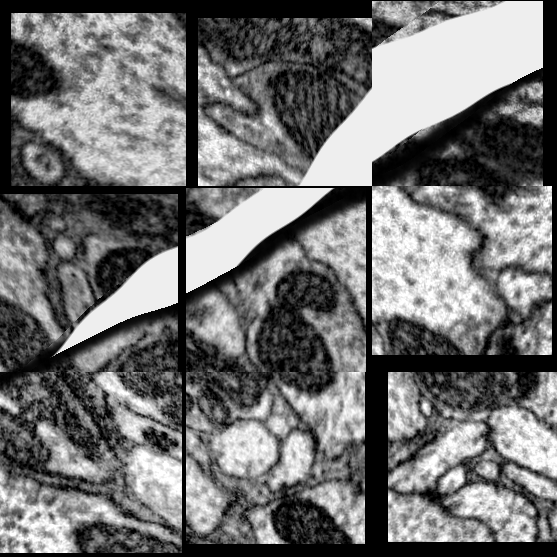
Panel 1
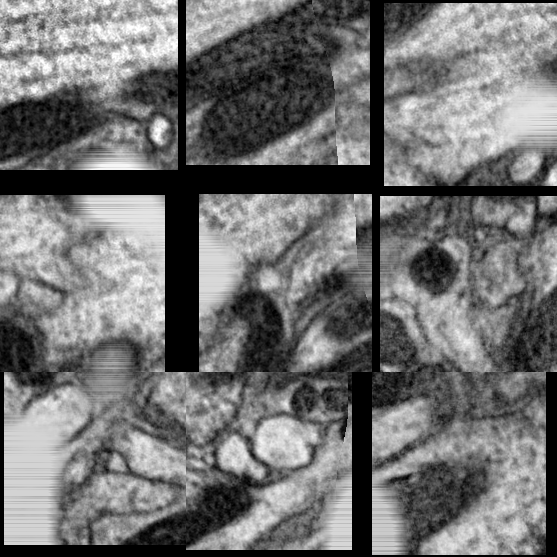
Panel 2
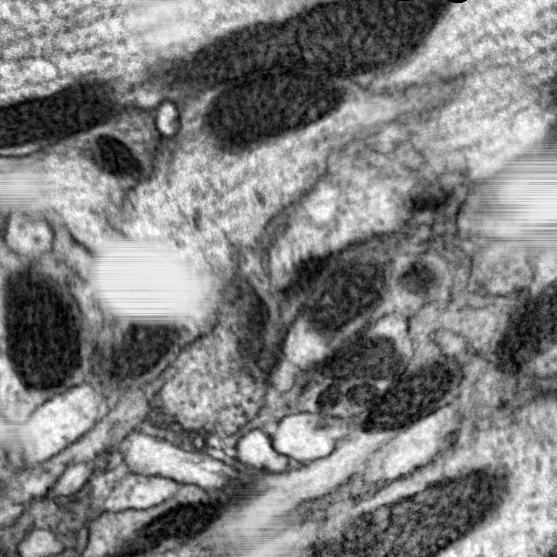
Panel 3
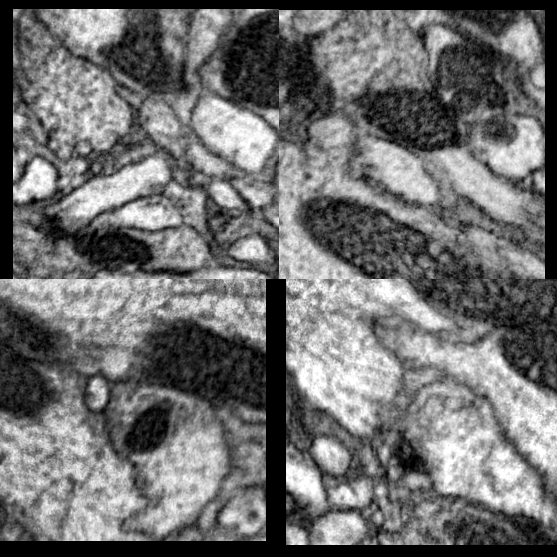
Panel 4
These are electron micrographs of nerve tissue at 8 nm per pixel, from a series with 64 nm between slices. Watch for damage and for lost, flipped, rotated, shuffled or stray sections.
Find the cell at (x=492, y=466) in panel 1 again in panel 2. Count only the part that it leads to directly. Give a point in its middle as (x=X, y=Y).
(x=81, y=469)

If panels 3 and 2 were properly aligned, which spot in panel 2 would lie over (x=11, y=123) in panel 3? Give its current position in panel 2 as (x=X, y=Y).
(x=3, y=130)

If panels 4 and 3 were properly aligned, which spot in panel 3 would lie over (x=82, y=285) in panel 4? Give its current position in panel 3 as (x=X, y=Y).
(x=187, y=8)

